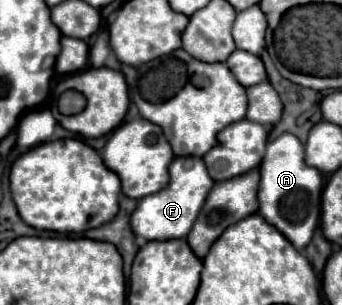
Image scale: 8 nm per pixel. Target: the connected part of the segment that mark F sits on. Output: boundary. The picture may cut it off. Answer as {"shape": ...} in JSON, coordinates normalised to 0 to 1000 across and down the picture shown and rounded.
{"shape":[[[512,518],[494,544],[494,610],[459,636],[424,643],[406,656],[395,695],[383,702],[383,748],[401,774],[424,787],[494,787],[541,780],[617,623],[629,590],[611,577],[611,557],[594,518]]]}

